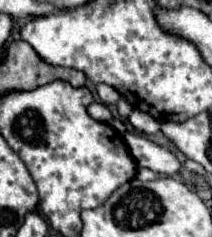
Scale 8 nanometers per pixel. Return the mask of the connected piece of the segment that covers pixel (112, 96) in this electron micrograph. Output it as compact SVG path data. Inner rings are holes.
M97 84L97 94L99 94L99 100L109 106L109 104L117 104L119 100L119 92L115 88L109 88L107 84Z

